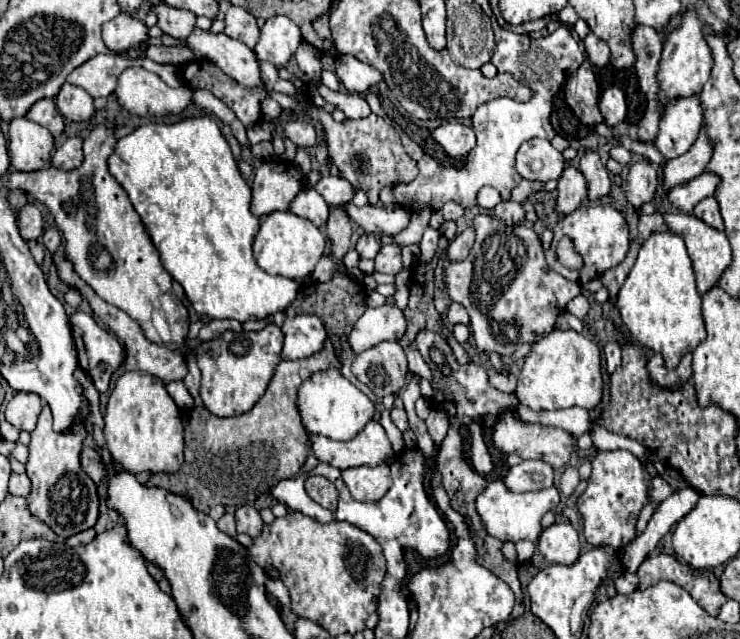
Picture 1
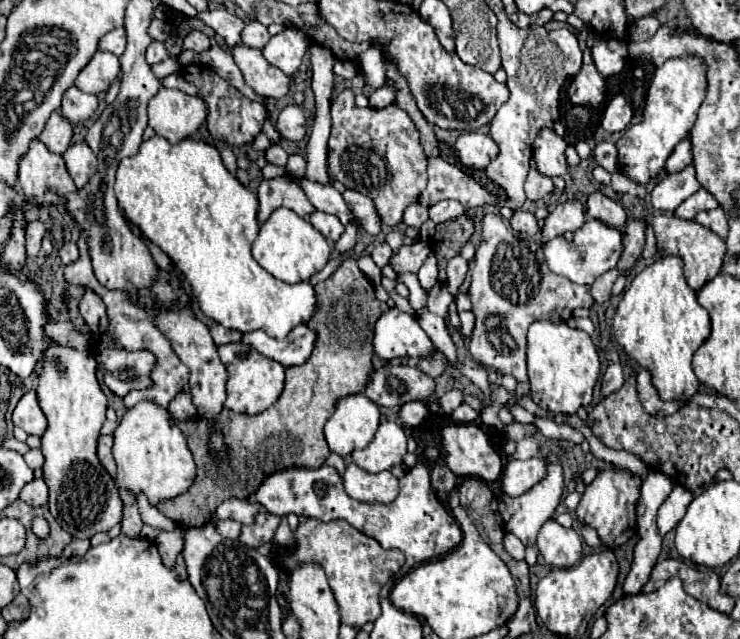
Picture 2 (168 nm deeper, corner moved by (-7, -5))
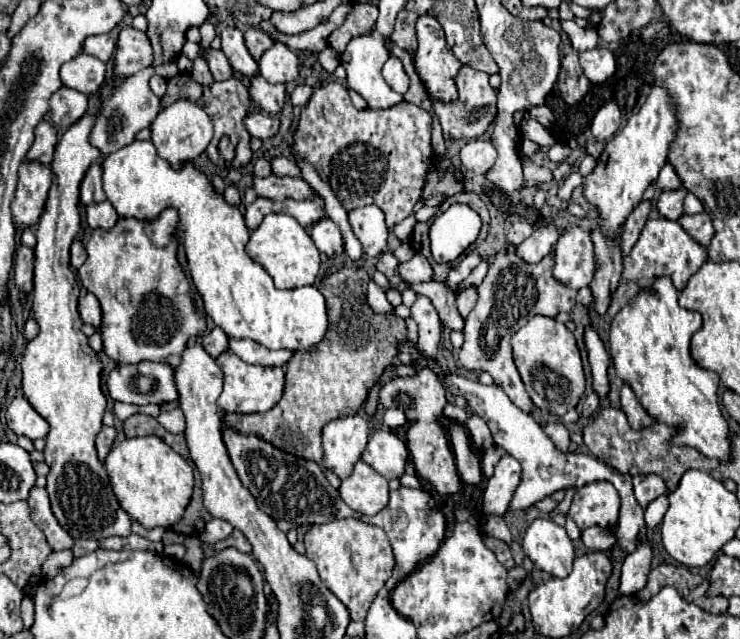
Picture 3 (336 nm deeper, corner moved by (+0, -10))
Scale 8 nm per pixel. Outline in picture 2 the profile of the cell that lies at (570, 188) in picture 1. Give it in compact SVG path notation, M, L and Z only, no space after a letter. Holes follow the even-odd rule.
M576 198L566 200L566 202L558 204L556 210L546 218L544 228L542 228L542 240L546 242L560 234L574 232L582 226L582 222L586 222L586 210L584 210L582 202Z

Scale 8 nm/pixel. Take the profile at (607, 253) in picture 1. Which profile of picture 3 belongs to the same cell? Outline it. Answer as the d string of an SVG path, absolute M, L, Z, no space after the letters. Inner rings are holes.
M573 227L565 231L555 243L553 277L571 289L589 287L595 273L593 241L587 231Z

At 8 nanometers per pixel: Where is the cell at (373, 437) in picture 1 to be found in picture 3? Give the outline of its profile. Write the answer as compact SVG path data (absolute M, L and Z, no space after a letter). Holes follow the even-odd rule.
M380 429L369 437L369 443L363 451L363 461L369 463L379 475L387 481L401 479L405 473L409 451L407 445L391 430Z

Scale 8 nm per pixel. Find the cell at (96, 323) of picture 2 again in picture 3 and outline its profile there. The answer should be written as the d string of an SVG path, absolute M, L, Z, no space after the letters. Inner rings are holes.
M87 293L79 299L79 313L81 313L83 323L99 329L99 325L101 325L101 305L99 305L99 301L93 293Z

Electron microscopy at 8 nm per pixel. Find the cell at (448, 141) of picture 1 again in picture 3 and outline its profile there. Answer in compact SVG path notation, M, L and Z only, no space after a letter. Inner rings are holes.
M471 139L461 149L461 161L463 165L473 173L487 173L497 159L497 151L491 141L485 139Z

